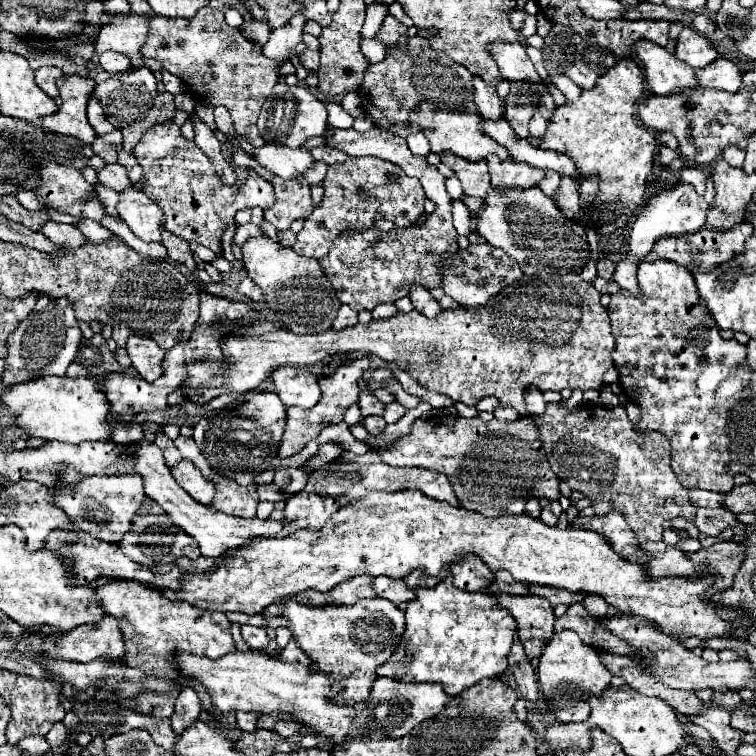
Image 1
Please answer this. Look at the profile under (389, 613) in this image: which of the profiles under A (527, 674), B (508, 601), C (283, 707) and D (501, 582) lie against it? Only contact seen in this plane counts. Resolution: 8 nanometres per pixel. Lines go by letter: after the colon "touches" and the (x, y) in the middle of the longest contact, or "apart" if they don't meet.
A: apart
B: apart
C: touches (330, 689)
D: apart

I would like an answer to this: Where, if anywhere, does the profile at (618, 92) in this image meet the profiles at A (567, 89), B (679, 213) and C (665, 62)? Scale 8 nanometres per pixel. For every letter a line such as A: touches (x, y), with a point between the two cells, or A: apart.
A: touches (576, 99)
B: touches (639, 209)
C: touches (642, 72)

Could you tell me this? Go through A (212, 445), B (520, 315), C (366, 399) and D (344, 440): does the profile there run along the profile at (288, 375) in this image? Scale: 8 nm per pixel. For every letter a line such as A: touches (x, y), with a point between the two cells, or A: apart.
A: touches (278, 397)
B: touches (286, 365)
C: apart
D: apart

